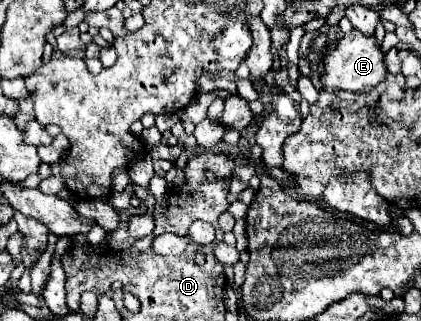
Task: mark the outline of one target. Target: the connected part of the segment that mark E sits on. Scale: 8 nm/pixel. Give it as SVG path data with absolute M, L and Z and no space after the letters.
M356 29L344 35L344 39L338 43L336 49L326 53L326 61L322 61L322 67L324 67L324 73L320 77L320 85L324 91L330 91L330 93L338 93L338 91L368 93L380 81L384 81L384 75L386 75L384 53L380 51L376 37L366 37Z

